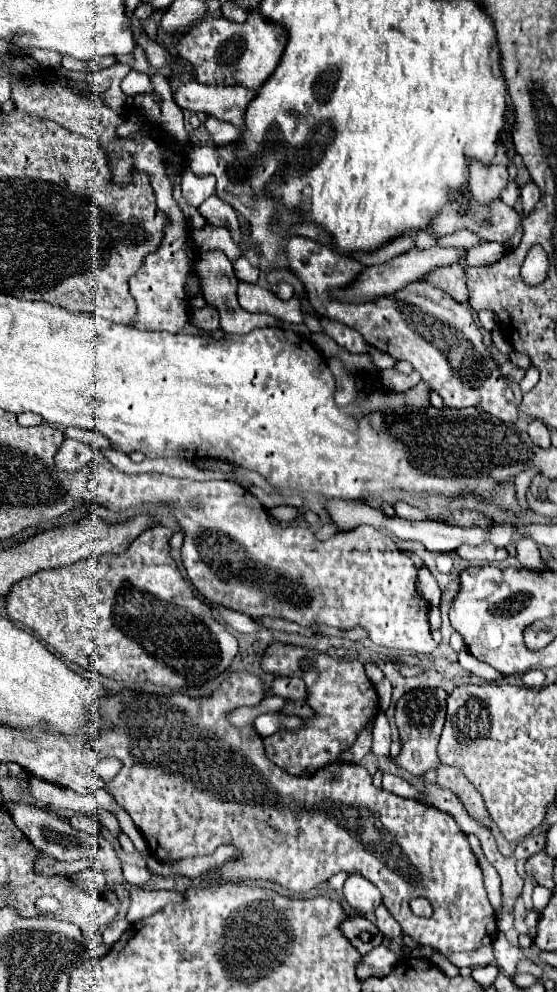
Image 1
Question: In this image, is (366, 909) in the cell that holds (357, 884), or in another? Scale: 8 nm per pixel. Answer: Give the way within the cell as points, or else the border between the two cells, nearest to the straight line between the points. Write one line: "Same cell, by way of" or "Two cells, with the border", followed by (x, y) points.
Same cell, by way of (358, 896)

